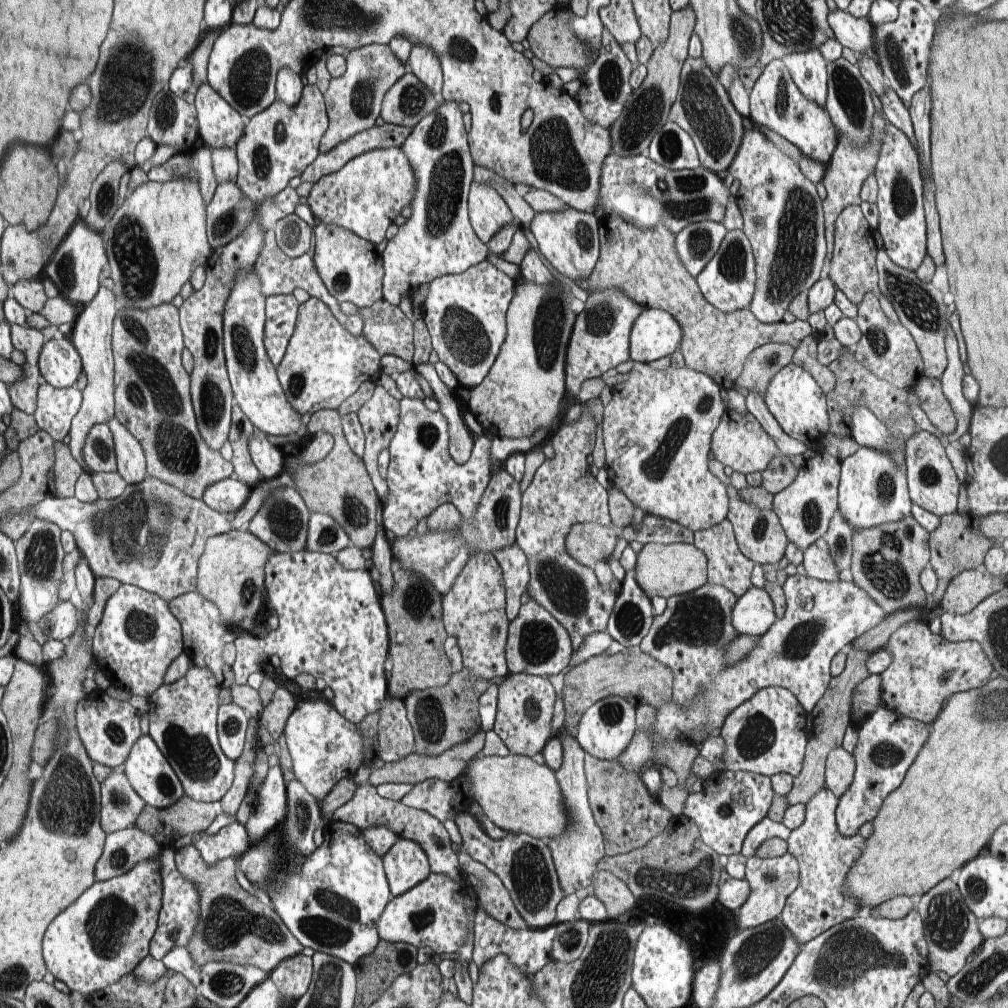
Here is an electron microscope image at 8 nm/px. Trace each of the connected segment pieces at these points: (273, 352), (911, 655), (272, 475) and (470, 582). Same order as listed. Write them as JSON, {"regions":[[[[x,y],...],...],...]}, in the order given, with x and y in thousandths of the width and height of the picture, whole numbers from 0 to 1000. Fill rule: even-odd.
{"regions":[[[[268,293],[264,295],[263,345],[267,355],[275,364],[280,359],[288,334],[295,318],[298,300],[294,294]]],[[[914,612],[910,615],[903,615],[897,621],[893,621],[876,642],[885,651],[883,661],[875,667],[874,673],[874,697],[883,706],[889,706],[895,710],[911,713],[923,720],[935,706],[938,696],[949,687],[956,687],[962,684],[978,681],[982,677],[982,670],[986,661],[978,653],[976,645],[970,637],[942,637],[935,629],[926,629],[921,623],[921,613]]],[[[252,427],[246,435],[247,449],[256,464],[256,468],[261,472],[263,478],[273,475],[282,464],[282,449],[279,444],[268,439],[264,432]]],[[[468,548],[462,563],[439,591],[439,617],[442,627],[452,633],[458,647],[459,663],[473,672],[496,673],[505,669],[501,655],[505,615],[501,606],[501,576],[493,553],[484,548]]]]}

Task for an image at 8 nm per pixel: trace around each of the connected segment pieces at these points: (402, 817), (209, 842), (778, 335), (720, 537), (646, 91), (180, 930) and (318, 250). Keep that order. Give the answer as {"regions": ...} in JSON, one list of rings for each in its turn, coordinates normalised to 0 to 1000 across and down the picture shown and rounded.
{"regions":[[[[359,759],[354,768],[350,770],[353,777],[353,786],[351,790],[331,806],[330,814],[337,816],[351,817],[353,821],[359,824],[369,819],[383,819],[387,821],[394,831],[402,831],[403,833],[410,833],[413,837],[418,838],[422,842],[423,849],[426,850],[426,858],[431,866],[440,867],[446,869],[450,875],[454,875],[456,871],[456,856],[452,851],[452,845],[448,841],[448,835],[444,831],[442,821],[438,819],[438,814],[435,815],[435,812],[415,804],[403,798],[399,798],[398,794],[390,795],[375,788],[373,780],[365,776],[367,774],[367,767],[370,764],[367,759]]],[[[238,816],[223,819],[214,827],[205,827],[202,823],[191,829],[191,839],[200,847],[202,855],[206,855],[206,859],[224,851],[239,851],[248,841],[246,823]]],[[[607,212],[603,216],[598,215],[593,260],[591,260],[587,272],[581,278],[571,278],[570,280],[577,288],[581,288],[583,293],[587,292],[587,290],[611,286],[611,288],[615,288],[615,290],[619,290],[621,294],[624,294],[625,298],[631,300],[633,304],[643,307],[657,307],[666,311],[672,316],[673,321],[676,321],[677,329],[679,330],[675,347],[683,365],[688,365],[690,369],[705,373],[713,382],[721,383],[722,385],[729,383],[727,379],[732,377],[736,365],[740,363],[740,356],[751,345],[758,344],[759,341],[774,340],[783,341],[786,345],[791,346],[794,343],[794,339],[806,331],[802,318],[790,316],[786,320],[774,318],[758,321],[758,319],[748,313],[747,310],[744,310],[743,306],[725,311],[719,311],[712,308],[712,306],[708,306],[708,303],[704,302],[695,290],[690,276],[677,262],[671,246],[671,237],[671,232],[665,230],[665,226],[659,224],[659,222],[653,222],[649,226],[643,226],[643,228],[637,228],[637,226],[631,226],[625,220],[621,220],[613,212]]],[[[716,516],[714,520],[692,526],[688,529],[688,541],[690,541],[702,553],[702,575],[704,579],[712,579],[727,587],[732,593],[738,591],[743,583],[747,581],[746,571],[750,564],[747,556],[735,547],[731,539],[730,529],[726,528],[726,521],[723,516]]],[[[685,4],[675,11],[669,11],[664,38],[650,47],[647,58],[643,61],[641,77],[637,85],[628,89],[617,113],[604,127],[607,153],[613,153],[613,155],[640,153],[649,134],[664,119],[668,102],[675,93],[676,69],[684,57],[684,40],[688,33],[690,23],[691,14]]],[[[164,840],[161,842],[161,849],[159,849],[162,883],[159,918],[156,920],[156,925],[148,938],[148,946],[155,952],[163,951],[165,944],[175,940],[175,938],[185,939],[185,937],[192,928],[195,908],[198,907],[198,889],[196,889],[196,883],[194,883],[196,879],[181,869],[179,862],[176,860],[174,845],[174,841]]],[[[296,203],[293,211],[302,220],[308,222],[312,230],[310,244],[311,259],[315,274],[319,277],[326,292],[333,295],[335,300],[349,300],[355,306],[366,305],[379,296],[379,262],[377,252],[373,252],[371,241],[361,238],[357,233],[337,223],[323,221],[312,222],[312,213],[306,203]]]]}

